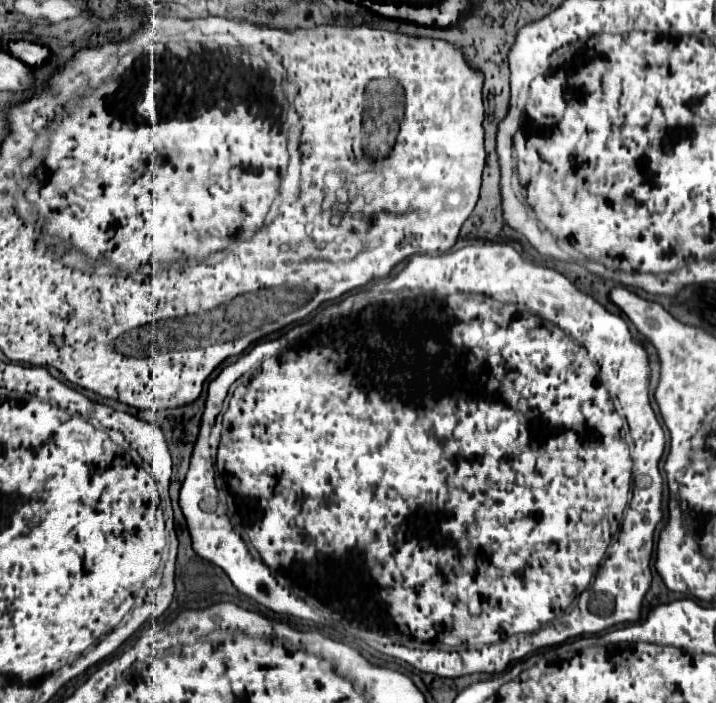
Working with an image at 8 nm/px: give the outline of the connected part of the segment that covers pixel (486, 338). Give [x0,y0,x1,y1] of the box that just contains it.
[180,239,664,678]

